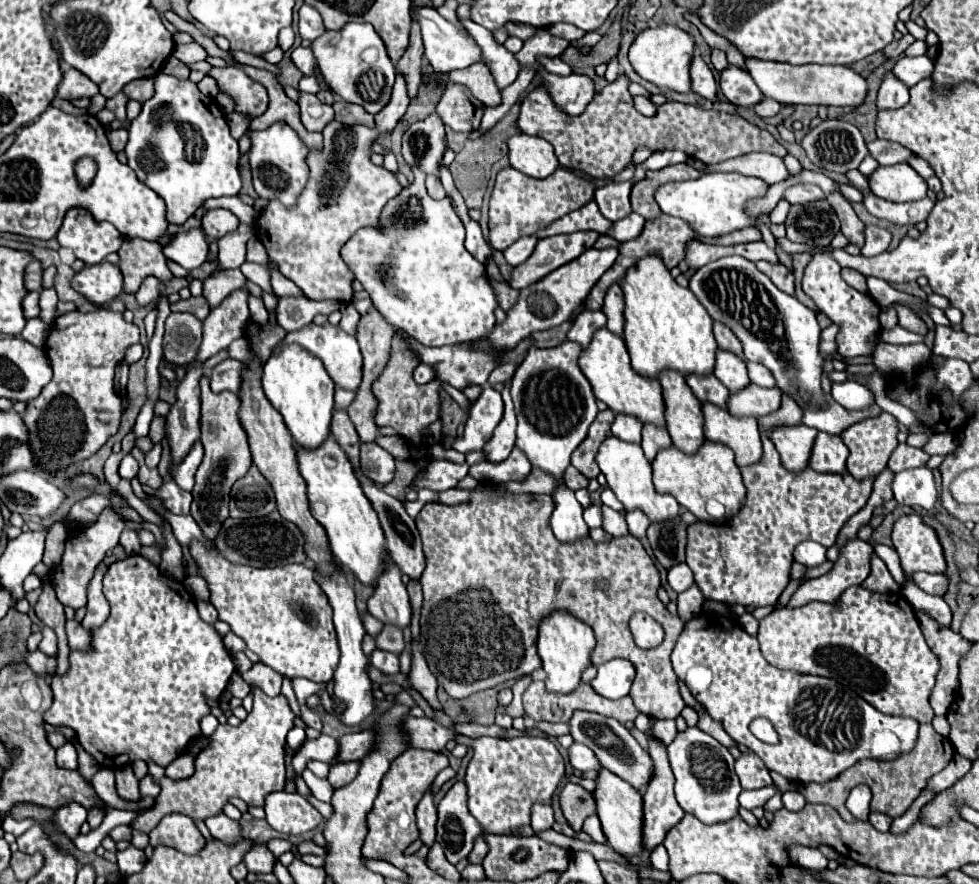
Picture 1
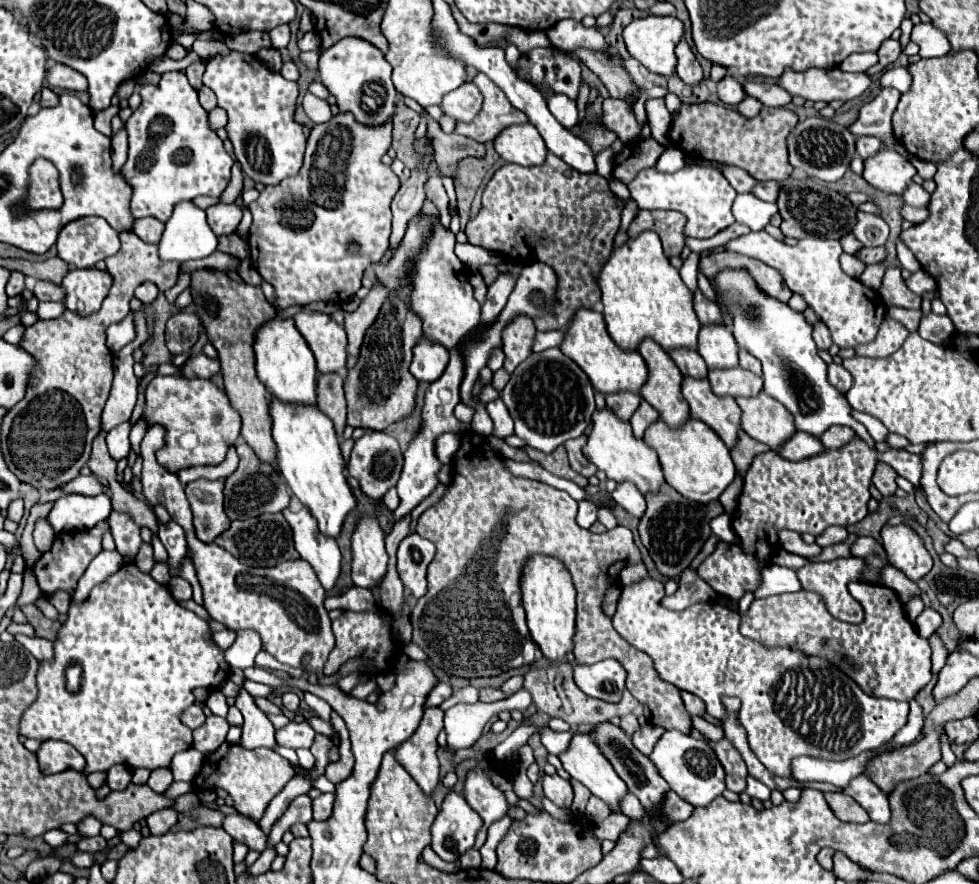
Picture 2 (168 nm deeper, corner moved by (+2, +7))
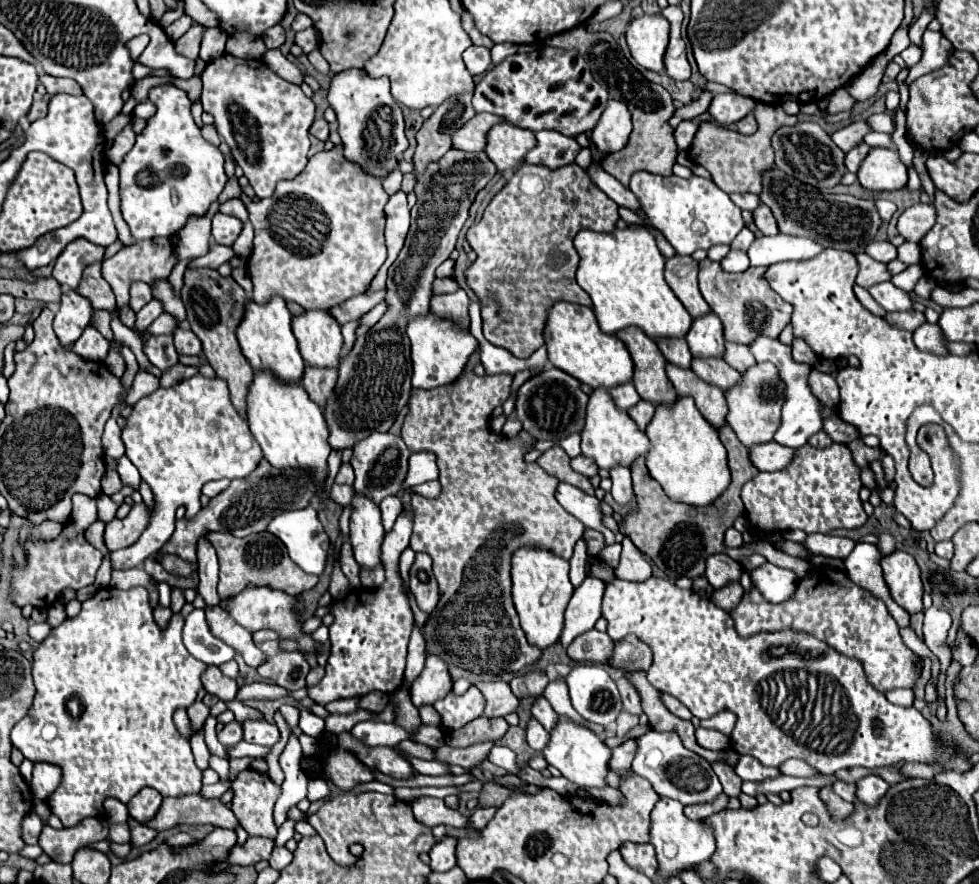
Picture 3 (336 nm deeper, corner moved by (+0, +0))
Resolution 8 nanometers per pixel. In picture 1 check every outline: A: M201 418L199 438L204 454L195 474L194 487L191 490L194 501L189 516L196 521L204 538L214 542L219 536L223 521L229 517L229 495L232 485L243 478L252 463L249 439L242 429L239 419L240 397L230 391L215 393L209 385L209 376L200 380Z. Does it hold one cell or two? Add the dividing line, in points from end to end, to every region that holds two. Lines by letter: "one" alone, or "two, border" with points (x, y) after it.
A: one

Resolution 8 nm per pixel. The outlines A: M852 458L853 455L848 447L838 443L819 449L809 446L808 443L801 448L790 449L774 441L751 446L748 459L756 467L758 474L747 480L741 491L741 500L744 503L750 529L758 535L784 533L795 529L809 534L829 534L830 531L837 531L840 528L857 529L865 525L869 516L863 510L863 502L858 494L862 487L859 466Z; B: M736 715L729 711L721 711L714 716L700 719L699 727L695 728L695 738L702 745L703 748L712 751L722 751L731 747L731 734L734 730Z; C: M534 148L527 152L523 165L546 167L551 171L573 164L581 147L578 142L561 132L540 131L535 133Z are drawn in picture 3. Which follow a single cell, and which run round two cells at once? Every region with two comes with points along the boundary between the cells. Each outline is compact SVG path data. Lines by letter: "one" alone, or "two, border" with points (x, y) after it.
A: two, border (795, 449), (790, 460), (781, 469), (758, 471)
B: two, border (699, 727), (717, 729), (730, 737)
C: one

